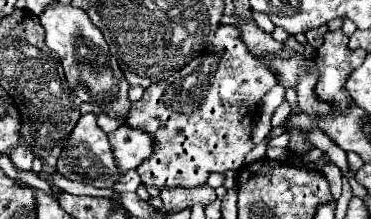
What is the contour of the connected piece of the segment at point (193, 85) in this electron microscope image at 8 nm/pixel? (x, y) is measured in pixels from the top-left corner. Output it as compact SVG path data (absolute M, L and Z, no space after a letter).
M220 26L214 34L214 40L198 58L188 62L182 70L174 72L168 80L148 86L144 90L144 96L130 106L126 126L144 130L154 140L152 156L136 168L142 184L158 188L196 188L202 186L212 172L242 168L246 154L254 148L250 128L258 110L258 102L272 86L276 86L274 74L258 64L256 58L250 58L250 54L246 54L246 46L238 42L238 30L234 30L234 26Z

